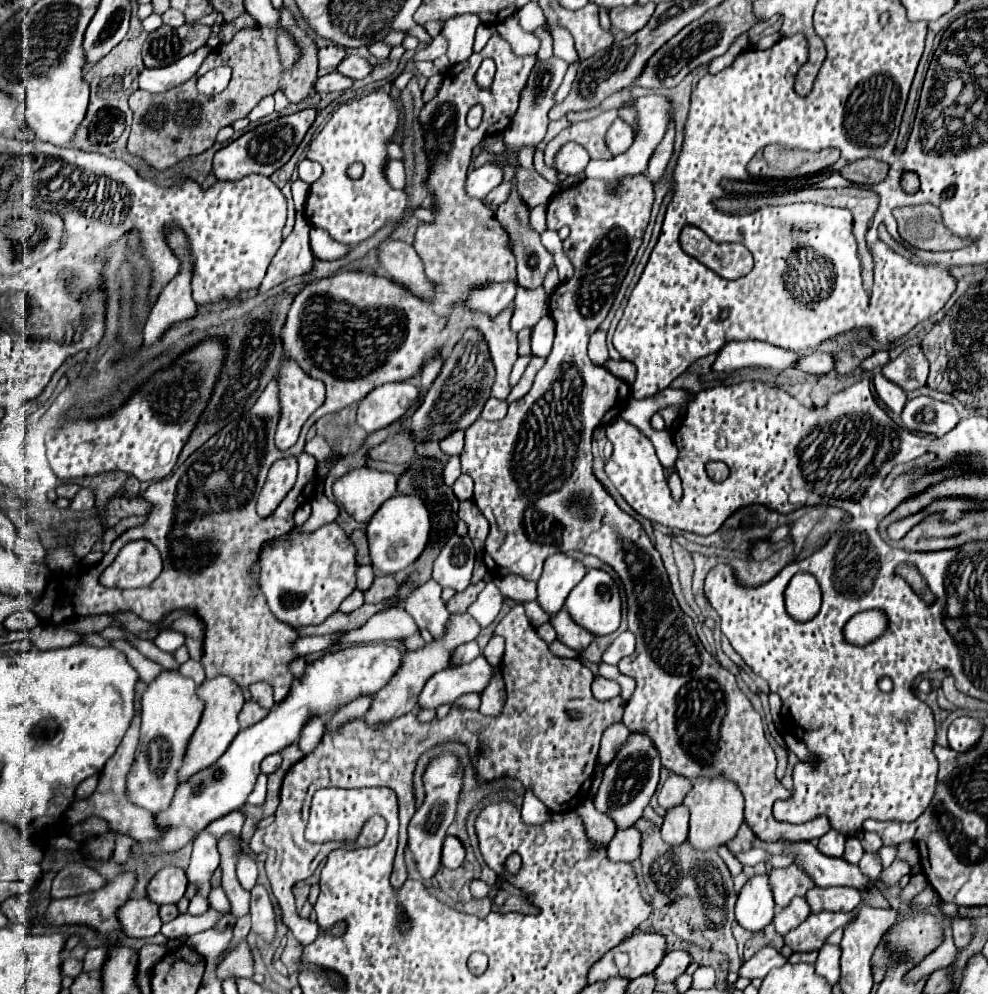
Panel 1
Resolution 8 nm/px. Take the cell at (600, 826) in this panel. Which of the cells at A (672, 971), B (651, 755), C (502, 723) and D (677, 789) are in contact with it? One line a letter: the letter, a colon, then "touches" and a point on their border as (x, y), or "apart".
A: apart
B: touches (604, 814)
C: touches (581, 802)
D: apart

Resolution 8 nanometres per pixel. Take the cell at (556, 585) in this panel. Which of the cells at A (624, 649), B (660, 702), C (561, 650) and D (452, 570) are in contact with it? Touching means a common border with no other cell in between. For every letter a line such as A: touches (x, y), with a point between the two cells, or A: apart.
A: apart
B: touches (545, 560)
C: apart
D: apart

